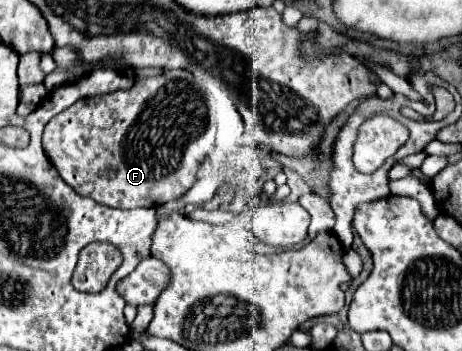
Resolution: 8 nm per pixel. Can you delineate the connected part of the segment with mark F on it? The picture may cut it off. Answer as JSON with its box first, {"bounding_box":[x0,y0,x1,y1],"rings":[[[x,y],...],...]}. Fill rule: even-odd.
{"bounding_box":[42,70,216,208],"rings":[[[166,70],[160,76],[152,76],[152,78],[144,78],[138,80],[130,90],[120,90],[120,92],[112,92],[112,94],[100,94],[100,96],[90,96],[90,98],[80,98],[76,104],[72,104],[70,108],[66,108],[64,112],[60,112],[58,116],[54,116],[48,126],[44,128],[42,134],[42,144],[44,150],[48,154],[48,158],[52,160],[52,164],[56,166],[56,170],[60,172],[60,176],[82,196],[90,196],[100,204],[112,206],[112,208],[158,208],[170,200],[178,200],[182,198],[196,182],[196,170],[198,164],[202,162],[202,158],[208,156],[208,152],[214,150],[214,142],[216,142],[216,120],[212,120],[212,112],[206,104],[206,98],[202,94],[202,90],[196,84],[196,78],[188,72],[188,70]]]}

